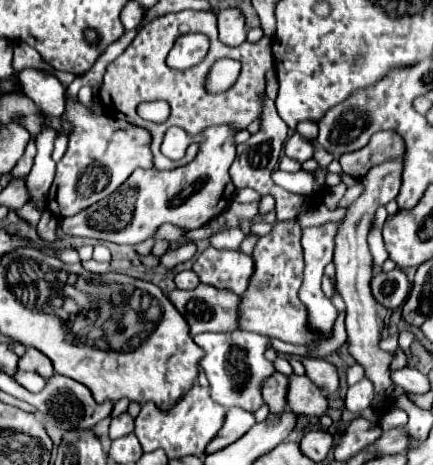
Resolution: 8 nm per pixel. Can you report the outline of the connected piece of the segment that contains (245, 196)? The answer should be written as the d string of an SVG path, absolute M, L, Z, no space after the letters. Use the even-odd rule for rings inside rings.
M243 188L243 190L237 190L235 192L235 200L241 202L241 204L251 204L251 202L261 202L261 196L255 190Z

